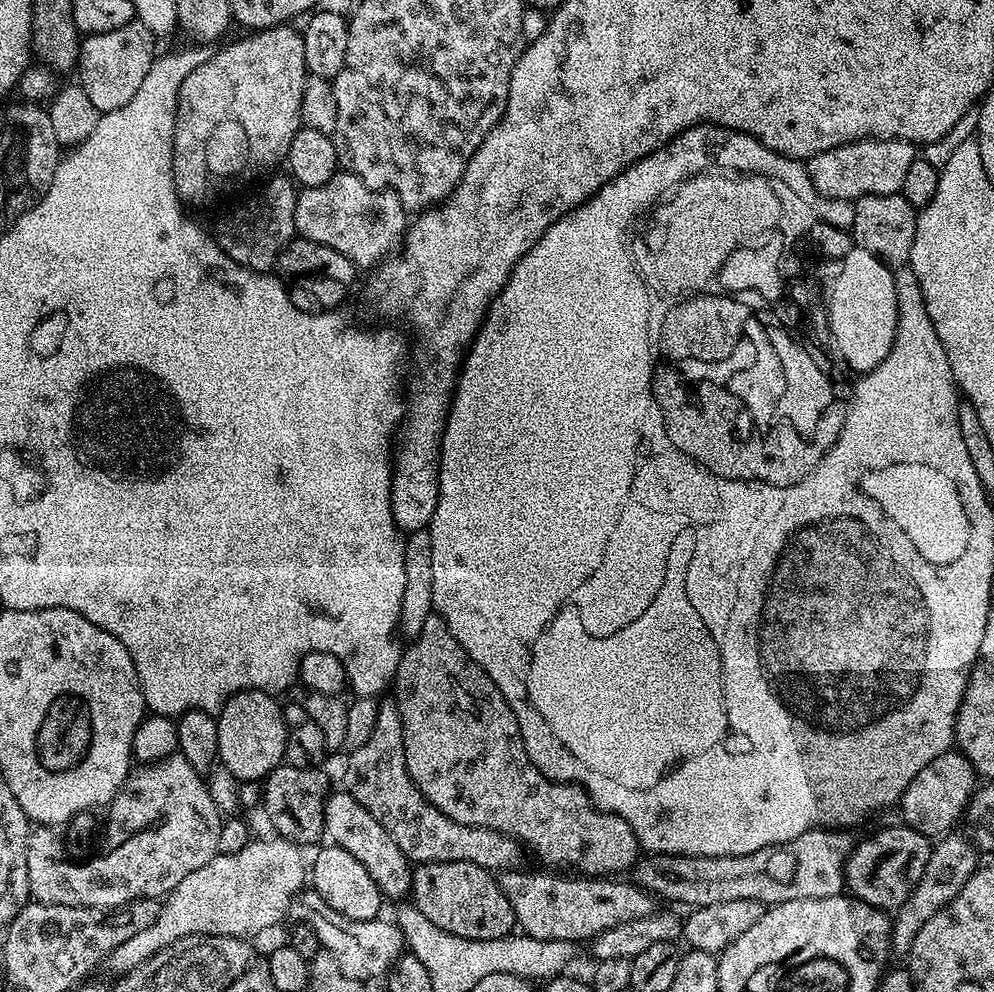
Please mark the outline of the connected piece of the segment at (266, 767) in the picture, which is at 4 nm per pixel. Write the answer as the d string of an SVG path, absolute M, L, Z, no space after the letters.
M249 690L234 694L225 702L216 716L218 726L218 760L237 781L261 780L269 776L274 769L284 763L284 751L286 750L286 738L288 737L288 723L284 720L284 710L279 700L273 693Z

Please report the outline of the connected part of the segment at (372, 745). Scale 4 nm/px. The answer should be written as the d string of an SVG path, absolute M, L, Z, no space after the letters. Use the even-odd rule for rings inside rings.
M384 698L379 701L380 709L376 712L376 721L372 724L372 733L357 746L344 768L343 787L398 842L398 850L416 864L436 862L442 854L444 840L422 820L426 814L422 812L431 802L420 793L418 785L412 781L406 770L406 750L402 734L402 718L396 709L395 699ZM388 699L388 700L384 700Z

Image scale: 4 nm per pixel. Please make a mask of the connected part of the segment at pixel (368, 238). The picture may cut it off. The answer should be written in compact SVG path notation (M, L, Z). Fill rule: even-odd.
M340 170L322 186L299 189L294 222L303 239L322 242L322 246L346 254L357 269L372 270L401 247L410 220L404 203L393 192L376 192L351 172Z

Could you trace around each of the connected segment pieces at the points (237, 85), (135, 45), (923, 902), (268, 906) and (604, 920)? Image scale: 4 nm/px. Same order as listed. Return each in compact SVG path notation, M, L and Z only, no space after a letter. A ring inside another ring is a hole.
M277 26L275 28L262 28L245 36L248 36L245 40L236 40L233 44L226 45L221 52L216 52L213 56L211 53L204 59L202 66L198 66L182 82L182 90L176 103L176 129L174 130L174 142L172 143L172 177L176 183L176 193L180 195L181 201L208 200L211 196L220 196L223 192L228 192L231 188L236 188L239 184L254 179L259 172L274 167L279 160L281 163L288 155L290 142L294 138L294 134L302 126L300 119L302 90L304 89L304 81L310 75L304 57L303 35L295 27Z
M135 18L126 26L118 26L118 30L94 32L81 39L78 84L99 113L118 110L118 106L126 106L126 102L138 94L138 86L142 86L146 74L150 74L150 66L158 55L156 44L158 37Z
M949 834L937 839L932 845L930 862L926 862L926 870L918 882L918 886L912 888L912 892L906 898L901 908L895 909L892 926L891 951L900 955L900 958L907 957L910 946L922 930L924 923L932 917L939 908L945 908L950 901L966 886L968 879L976 873L978 861L976 861L976 848L964 836Z
M271 838L272 840L253 839L238 854L217 854L206 866L194 870L194 874L186 874L182 882L178 882L175 890L168 893L160 905L158 918L154 918L151 926L146 926L139 934L134 934L130 942L122 942L118 950L114 950L108 957L107 967L112 967L116 974L123 974L134 970L142 962L146 962L154 954L166 950L174 942L187 936L239 936L253 938L259 932L272 928L285 915L289 915L292 901L297 899L298 893L306 884L306 856L299 847L288 840Z
M518 870L518 890L530 900L516 916L519 931L539 940L588 942L600 932L622 926L622 922L634 922L634 918L646 918L654 911L653 897L635 883L619 884L616 878L576 879L580 880Z

